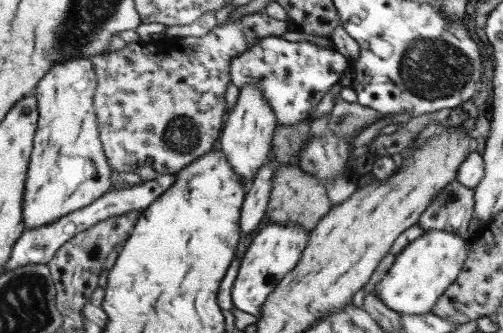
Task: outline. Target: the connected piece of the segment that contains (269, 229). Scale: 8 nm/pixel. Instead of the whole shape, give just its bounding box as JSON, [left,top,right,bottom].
[231,223,308,315]

